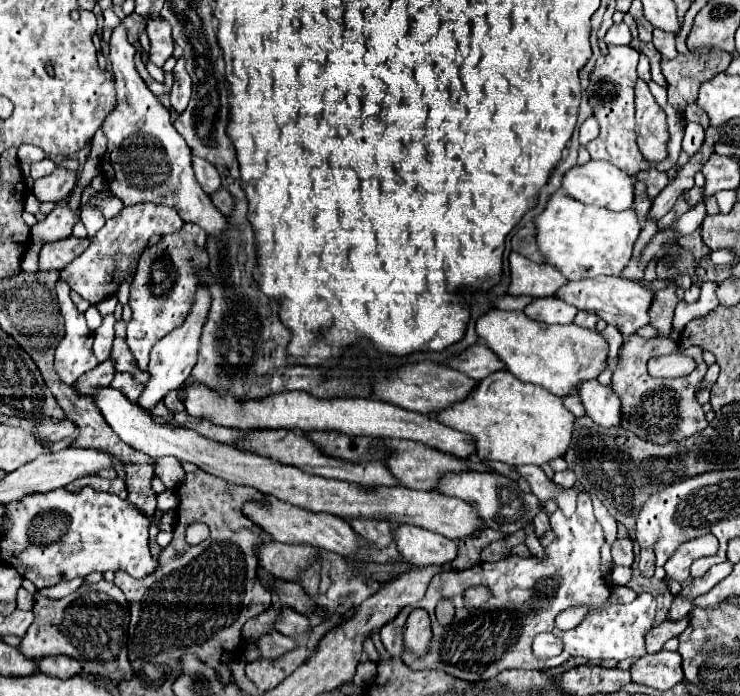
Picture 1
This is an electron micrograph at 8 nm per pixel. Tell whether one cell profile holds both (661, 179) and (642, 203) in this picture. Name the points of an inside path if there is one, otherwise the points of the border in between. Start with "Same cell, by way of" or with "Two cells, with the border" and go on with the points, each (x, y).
Two cells, with the border (635, 180), (643, 181), (646, 184), (646, 193), (648, 194), (648, 197), (651, 200), (653, 200)

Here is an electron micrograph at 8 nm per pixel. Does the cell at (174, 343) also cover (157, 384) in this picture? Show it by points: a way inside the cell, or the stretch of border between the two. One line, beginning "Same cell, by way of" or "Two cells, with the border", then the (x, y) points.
Same cell, by way of (158, 382)

